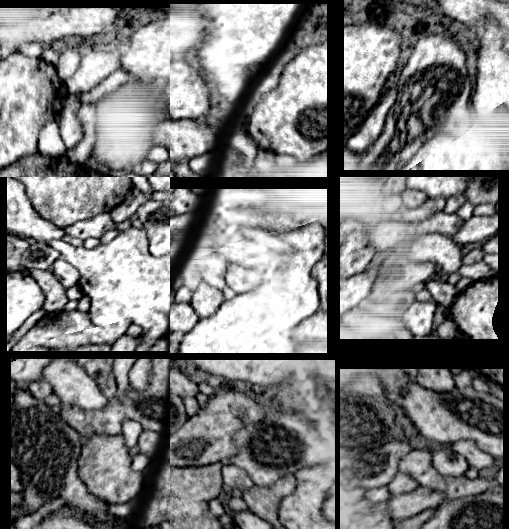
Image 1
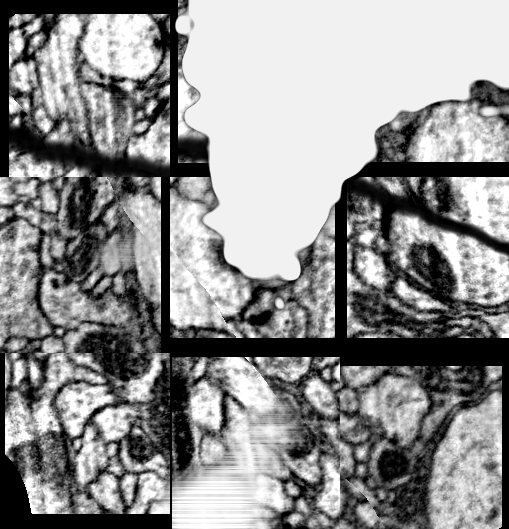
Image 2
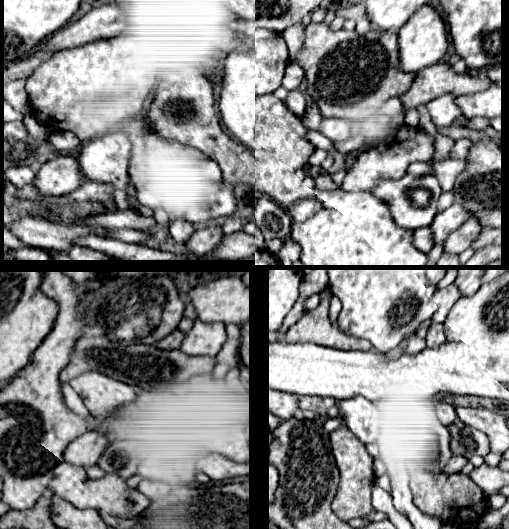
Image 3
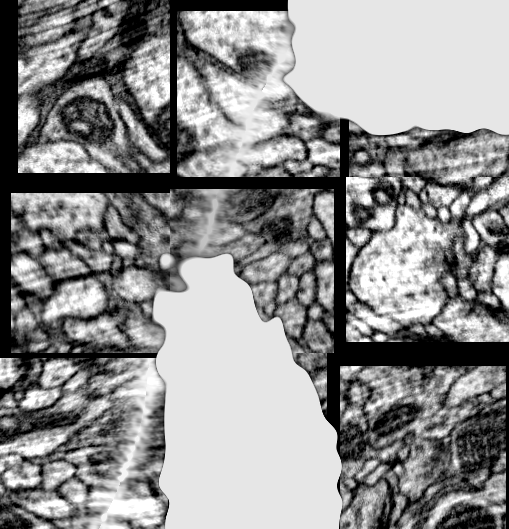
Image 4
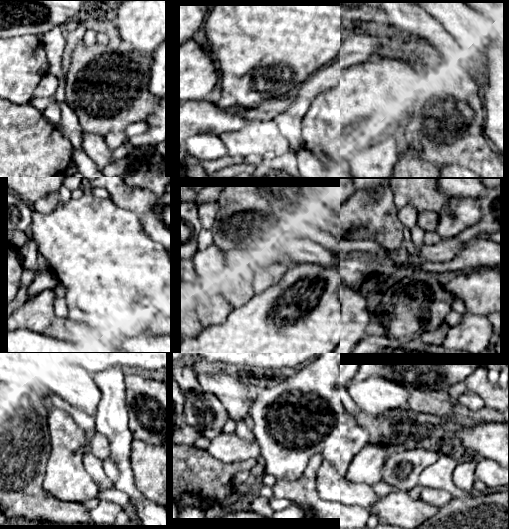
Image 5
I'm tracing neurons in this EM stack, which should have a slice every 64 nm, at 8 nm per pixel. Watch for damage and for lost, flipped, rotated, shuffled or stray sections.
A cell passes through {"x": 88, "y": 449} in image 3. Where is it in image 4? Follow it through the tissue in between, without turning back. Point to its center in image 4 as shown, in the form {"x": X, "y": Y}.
{"x": 133, "y": 505}

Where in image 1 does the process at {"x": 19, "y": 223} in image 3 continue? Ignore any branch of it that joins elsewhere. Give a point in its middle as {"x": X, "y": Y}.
{"x": 244, "y": 252}

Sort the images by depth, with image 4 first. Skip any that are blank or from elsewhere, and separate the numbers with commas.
4, 1, 2, 5, 3

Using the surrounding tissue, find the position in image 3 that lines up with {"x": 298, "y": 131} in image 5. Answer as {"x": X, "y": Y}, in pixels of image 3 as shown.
{"x": 22, "y": 98}

